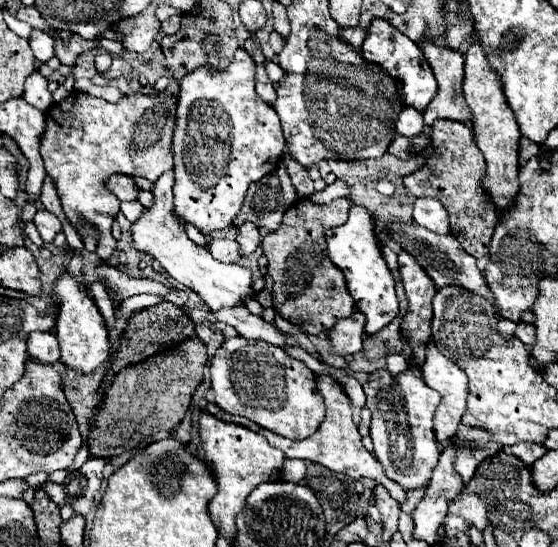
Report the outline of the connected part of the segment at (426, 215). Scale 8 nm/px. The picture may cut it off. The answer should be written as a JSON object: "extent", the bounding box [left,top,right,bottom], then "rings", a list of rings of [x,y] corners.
{"extent":[413,198,450,234],"rings":[[[417,198],[413,206],[413,220],[437,234],[450,233],[449,216],[437,198]]]}

